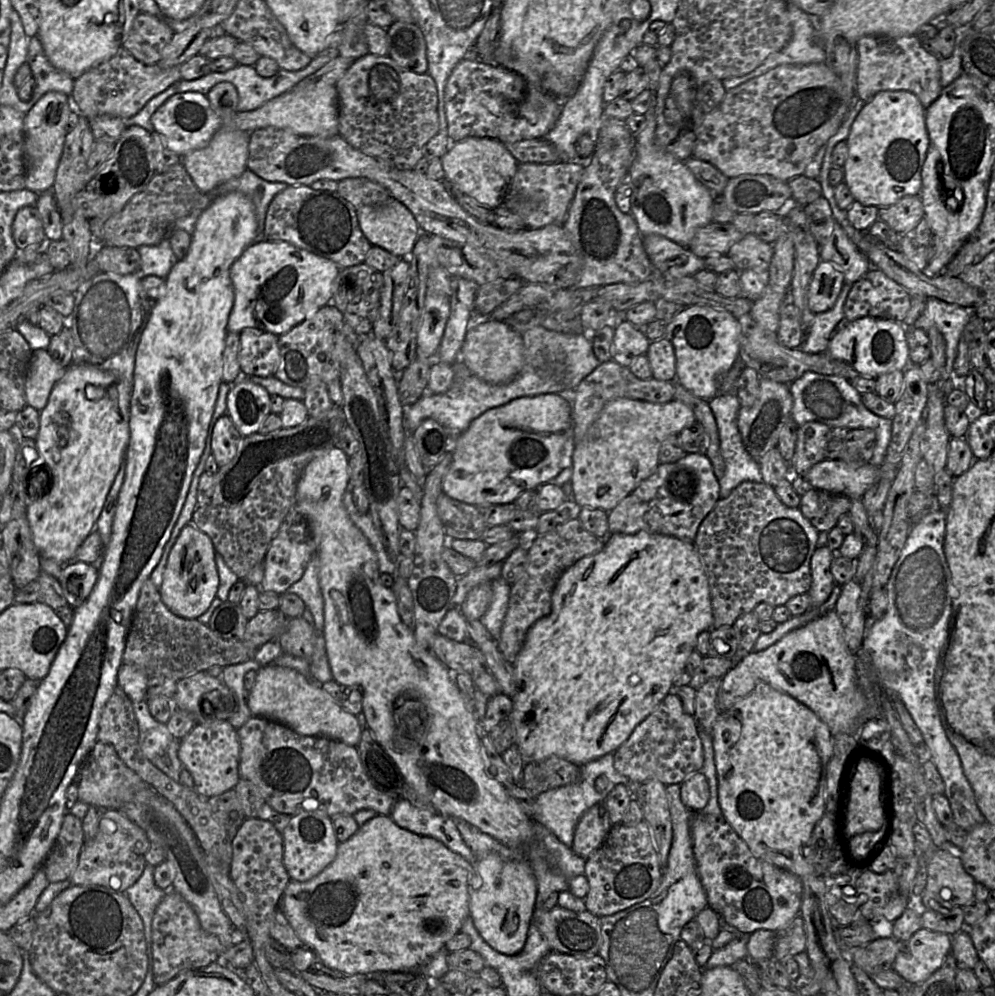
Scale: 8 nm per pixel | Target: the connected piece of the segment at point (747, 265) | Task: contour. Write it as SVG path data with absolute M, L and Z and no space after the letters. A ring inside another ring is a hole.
M754 233L740 238L726 254L734 264L735 270L753 269L766 273L773 257L773 244L761 240Z

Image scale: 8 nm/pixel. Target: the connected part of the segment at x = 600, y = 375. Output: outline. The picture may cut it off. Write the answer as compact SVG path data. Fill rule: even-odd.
M610 359L600 363L574 389L566 389L558 394L571 403L575 445L583 438L608 402L617 398L628 398L652 403L666 403L673 399L674 386L672 381L657 380L653 377L645 380L639 379L629 367L621 366Z

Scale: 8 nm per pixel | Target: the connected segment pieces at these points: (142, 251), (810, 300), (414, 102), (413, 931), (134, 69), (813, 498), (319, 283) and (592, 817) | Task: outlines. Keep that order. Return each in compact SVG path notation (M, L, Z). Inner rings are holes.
M167 239L153 246L142 245L137 251L141 259L140 272L143 276L154 275L166 278L178 261Z
M820 260L808 288L807 304L810 312L819 314L831 309L844 284L843 272L831 262Z
M367 53L352 62L336 83L339 100L339 135L366 155L390 162L399 169L413 170L423 157L427 142L439 133L437 89L428 73L416 74L399 66L388 55Z
M378 814L363 824L351 838L338 844L336 858L321 873L305 882L291 880L284 891L281 909L303 945L315 951L324 965L329 968L349 975L358 973L366 975L374 972L419 972L436 952L444 948L446 943L461 931L463 922L470 916L469 894L473 873L473 864L442 842L399 827L390 815Z
M120 47L110 59L76 78L70 97L74 108L87 119L107 114L127 120L139 112L152 97L180 80L179 66L162 69L157 64L147 65Z
M815 488L801 496L799 506L818 532L828 532L836 527L840 517L850 508L851 500L847 496Z
M259 238L242 252L230 268L234 305L228 319L227 331L240 334L245 328L257 328L282 336L331 302L340 270L333 261L288 242Z
M604 802L594 804L584 813L575 828L572 850L588 858L604 842L611 827Z

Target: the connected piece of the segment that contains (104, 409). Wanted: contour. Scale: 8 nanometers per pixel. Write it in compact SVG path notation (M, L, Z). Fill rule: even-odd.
M71 364L66 369L64 376L53 387L46 406L40 411L39 433L35 439L39 455L44 458L44 464L39 467L36 466L32 470L31 483L28 483L30 485L28 486L28 493L31 503L26 507L26 518L31 530L32 540L40 558L50 559L60 565L73 561L78 547L95 529L97 519L101 514L106 497L123 462L129 444L131 394L131 383L111 371L102 370L87 364Z

